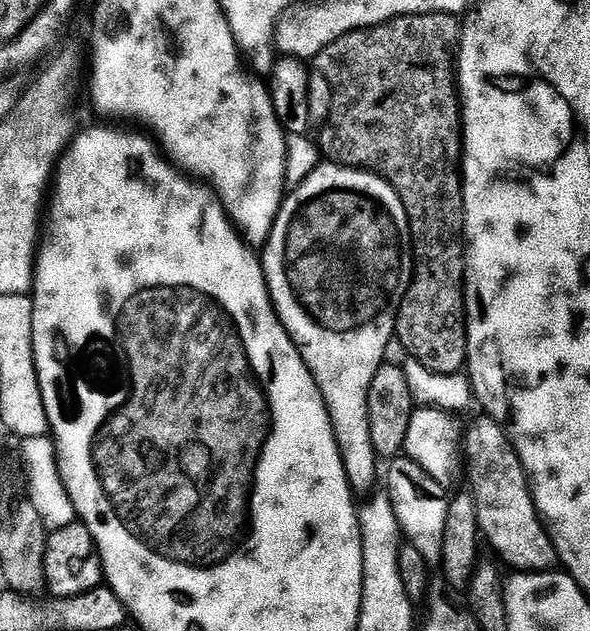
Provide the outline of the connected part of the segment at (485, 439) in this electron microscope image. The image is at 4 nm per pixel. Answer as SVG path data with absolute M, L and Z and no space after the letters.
M490 416L482 417L471 427L466 427L462 439L465 474L475 485L473 493L477 500L479 529L508 567L515 566L511 568L519 572L542 572L554 567L557 562L555 545L551 543L550 533L535 506L535 499L531 497L529 479L515 445L511 443L511 435L502 422Z

